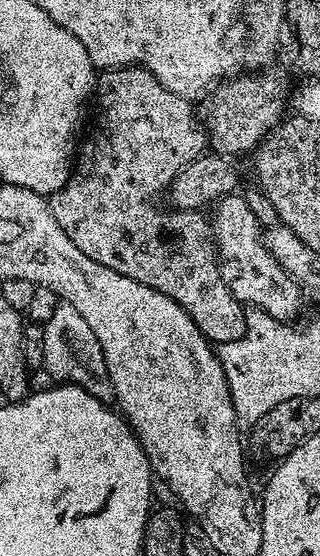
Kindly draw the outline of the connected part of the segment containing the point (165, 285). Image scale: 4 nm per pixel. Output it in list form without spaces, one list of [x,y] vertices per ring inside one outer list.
[[[137,66],[103,71],[96,80],[96,100],[97,96],[99,108],[94,129],[87,134],[86,141],[85,136],[81,141],[76,163],[64,186],[49,193],[52,218],[56,218],[60,230],[72,238],[72,243],[88,258],[100,262],[100,266],[136,278],[136,282],[175,300],[211,345],[236,342],[246,329],[247,309],[234,297],[235,289],[224,282],[211,221],[207,217],[205,220],[201,211],[161,208],[154,201],[167,191],[178,172],[207,151],[208,137],[199,117],[194,117],[195,105],[172,94],[149,70]]]

